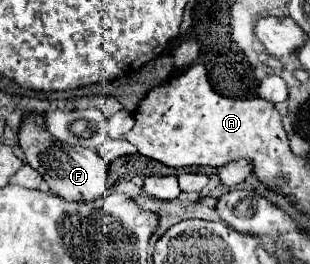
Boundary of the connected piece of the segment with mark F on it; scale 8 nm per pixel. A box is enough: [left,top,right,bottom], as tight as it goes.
[19,112,107,202]

